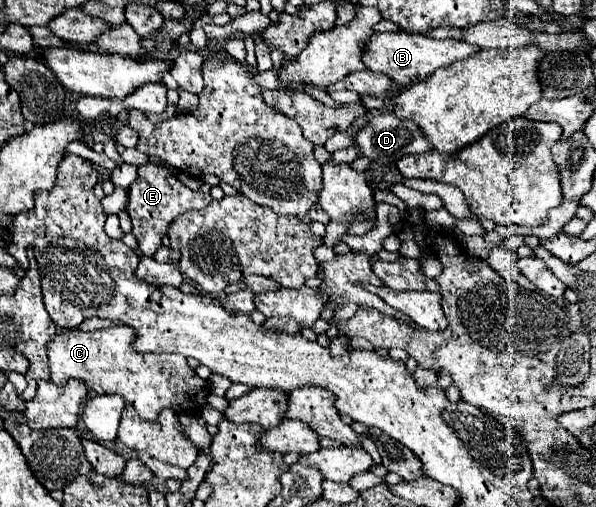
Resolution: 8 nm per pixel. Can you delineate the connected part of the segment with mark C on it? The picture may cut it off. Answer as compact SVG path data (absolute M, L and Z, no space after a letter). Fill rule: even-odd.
M117 325L117 327L97 329L97 331L77 331L77 329L71 329L65 333L59 331L55 339L49 341L49 347L47 347L49 365L51 365L51 381L55 385L65 385L71 377L75 377L85 381L85 385L93 389L95 393L117 393L125 399L127 405L135 407L137 413L149 421L155 421L165 407L171 407L175 413L181 413L181 411L197 411L203 405L207 405L207 395L209 395L207 381L195 375L195 371L187 365L185 357L137 353L131 347L133 339L135 339L135 333L127 325Z

